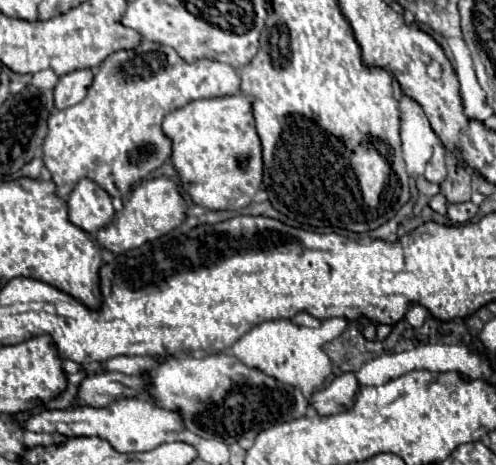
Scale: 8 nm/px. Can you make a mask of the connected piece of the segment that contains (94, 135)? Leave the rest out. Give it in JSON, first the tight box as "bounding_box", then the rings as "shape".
{"bounding_box":[44,40,240,198],"shape":[[[142,40],[132,50],[118,50],[110,54],[96,70],[94,82],[80,104],[58,110],[48,118],[48,134],[44,138],[44,166],[50,170],[56,184],[56,194],[68,198],[66,194],[78,184],[78,180],[88,178],[90,168],[98,168],[102,174],[110,176],[120,194],[126,194],[138,180],[146,178],[150,172],[158,170],[172,154],[172,140],[162,130],[162,120],[168,112],[186,106],[192,100],[218,98],[240,92],[240,78],[236,70],[228,64],[216,60],[198,60],[194,64],[184,62],[174,48],[162,46],[158,42]]]}

